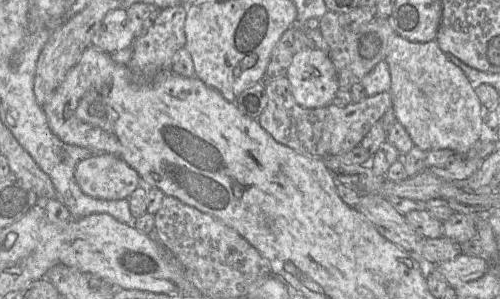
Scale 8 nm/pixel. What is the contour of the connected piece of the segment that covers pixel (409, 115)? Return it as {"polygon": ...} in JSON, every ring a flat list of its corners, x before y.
{"polygon":[[393,34,384,60,389,67,392,109,414,146,424,151,450,149,466,153,484,130,484,109,474,84,453,64,435,40,411,42]]}

